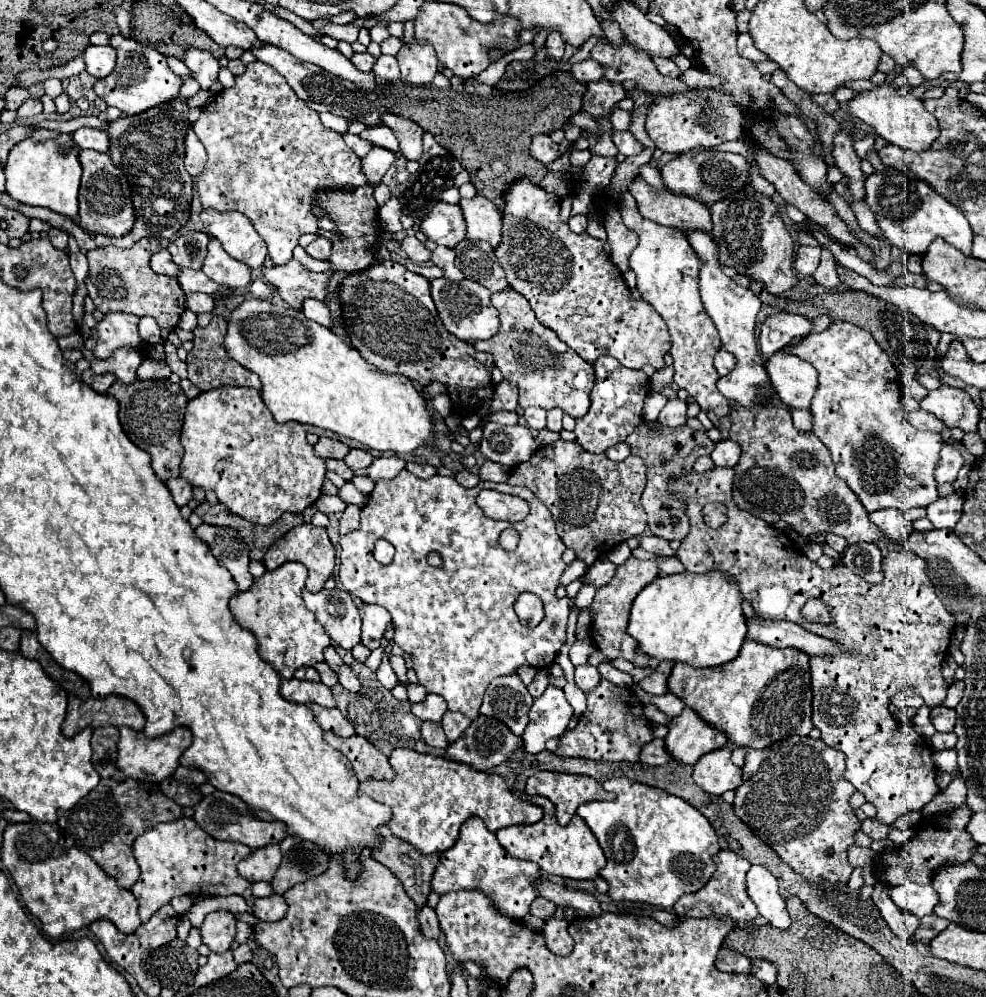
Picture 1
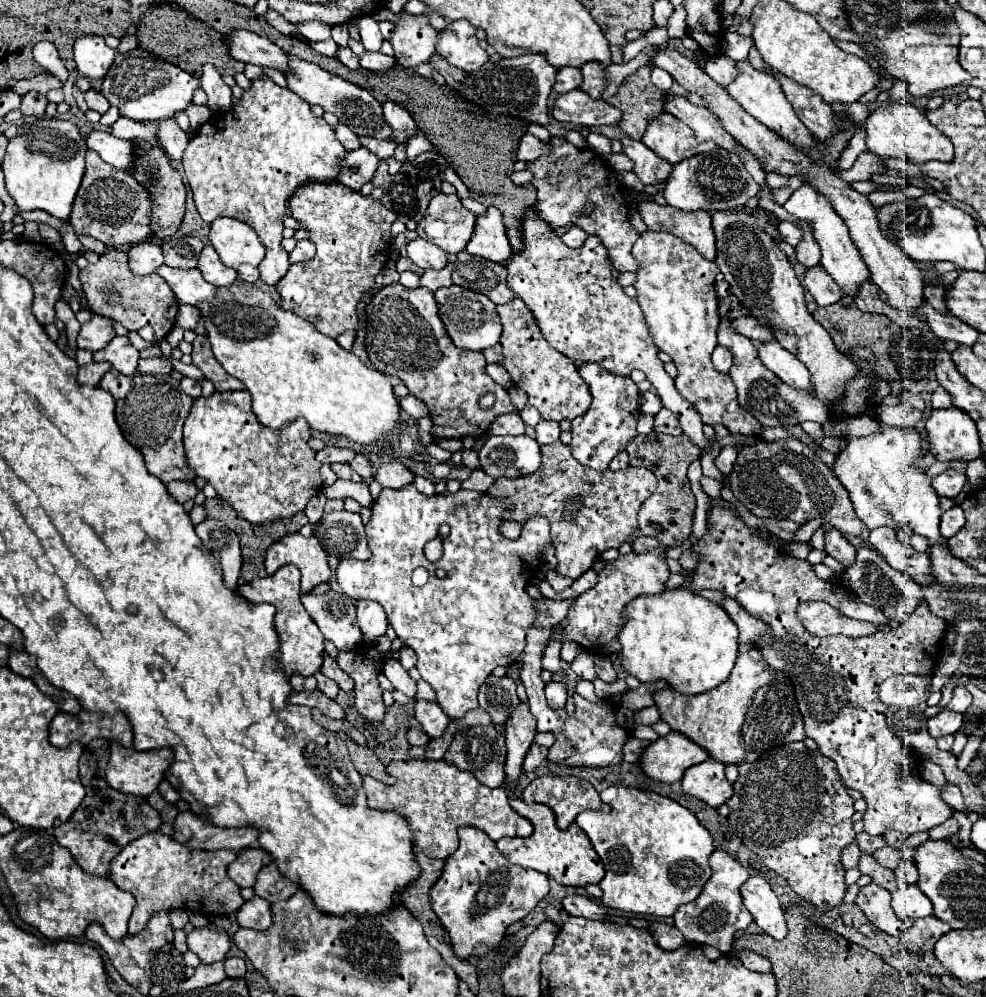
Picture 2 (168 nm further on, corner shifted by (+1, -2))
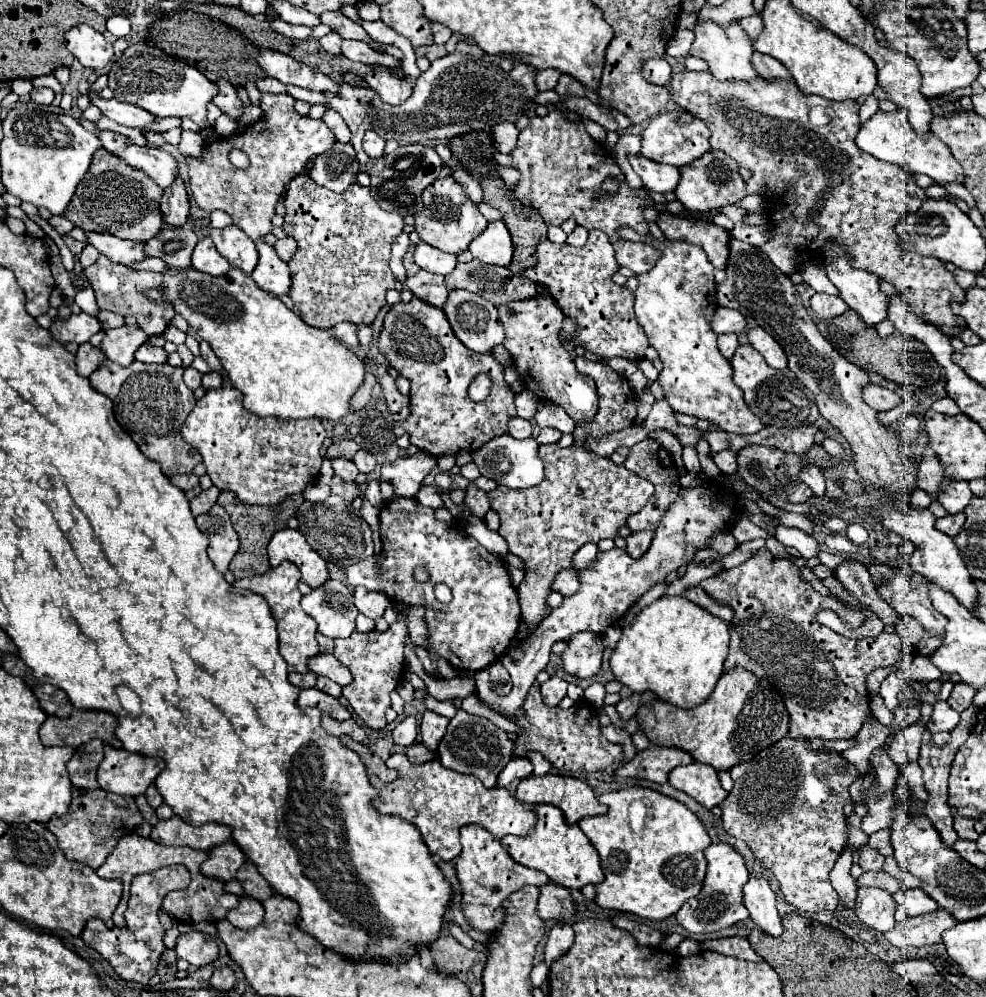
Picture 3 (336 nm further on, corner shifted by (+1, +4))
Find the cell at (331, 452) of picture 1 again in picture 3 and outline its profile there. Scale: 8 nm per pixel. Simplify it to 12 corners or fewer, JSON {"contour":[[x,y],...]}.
{"contour":[[352,439],[334,441],[328,459],[352,459],[360,445]]}

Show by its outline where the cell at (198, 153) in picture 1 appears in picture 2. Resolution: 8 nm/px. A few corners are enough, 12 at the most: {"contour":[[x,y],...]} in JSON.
{"contour":[[162,121],[158,141],[182,161],[190,137],[176,121]]}

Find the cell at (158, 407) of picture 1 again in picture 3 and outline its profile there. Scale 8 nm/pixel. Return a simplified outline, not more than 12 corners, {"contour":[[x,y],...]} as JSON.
{"contour":[[106,359],[90,385],[166,477],[202,455],[180,435],[196,403],[182,367]]}

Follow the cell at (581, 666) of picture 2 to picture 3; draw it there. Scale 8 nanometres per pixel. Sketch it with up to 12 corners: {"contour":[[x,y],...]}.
{"contour":[[582,631],[566,641],[568,675],[592,679],[602,665],[598,633]]}

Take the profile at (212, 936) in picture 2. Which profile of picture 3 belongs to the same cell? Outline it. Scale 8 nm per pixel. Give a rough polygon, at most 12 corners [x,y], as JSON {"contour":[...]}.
{"contour":[[190,931],[174,951],[194,967],[218,957],[216,941]]}

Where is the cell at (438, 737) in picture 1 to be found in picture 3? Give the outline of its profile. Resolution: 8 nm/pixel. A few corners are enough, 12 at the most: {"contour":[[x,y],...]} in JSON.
{"contour":[[406,717],[392,731],[396,745],[410,747],[416,739],[416,719]]}

